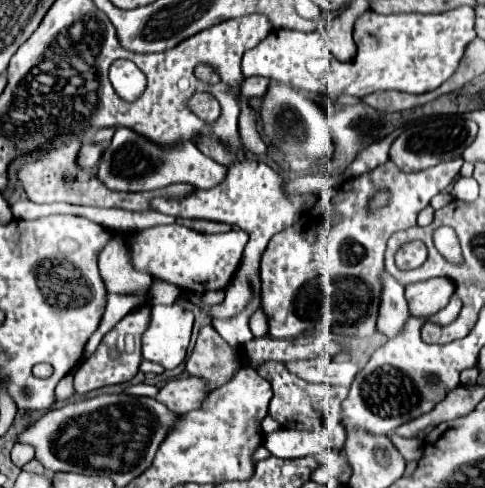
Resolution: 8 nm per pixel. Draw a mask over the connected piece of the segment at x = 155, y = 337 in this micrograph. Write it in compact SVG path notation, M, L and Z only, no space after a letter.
M181 305L151 307L151 323L141 337L143 359L175 369L187 355L193 327L193 313Z

